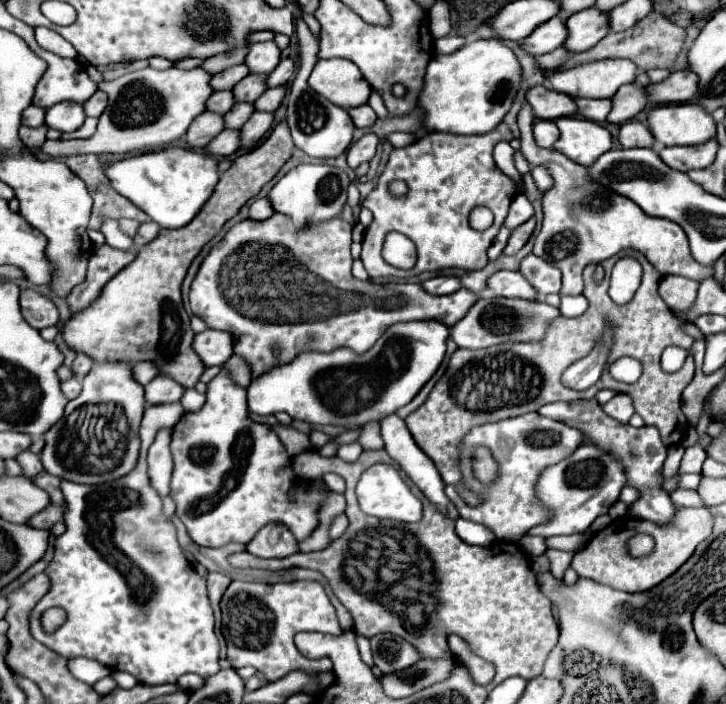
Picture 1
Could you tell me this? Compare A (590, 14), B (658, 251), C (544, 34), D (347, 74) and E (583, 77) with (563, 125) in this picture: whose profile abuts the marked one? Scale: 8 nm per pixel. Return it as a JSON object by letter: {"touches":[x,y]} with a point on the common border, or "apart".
{"A":"apart","B":{"touches":[569,158]},"C":"apart","D":"apart","E":"apart"}

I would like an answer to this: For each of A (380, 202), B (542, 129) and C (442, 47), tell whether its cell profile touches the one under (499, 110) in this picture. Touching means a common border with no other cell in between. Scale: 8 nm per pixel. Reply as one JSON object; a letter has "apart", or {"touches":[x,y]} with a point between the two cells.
{"A":{"touches":[465,134]},"B":"apart","C":{"touches":[453,52]}}

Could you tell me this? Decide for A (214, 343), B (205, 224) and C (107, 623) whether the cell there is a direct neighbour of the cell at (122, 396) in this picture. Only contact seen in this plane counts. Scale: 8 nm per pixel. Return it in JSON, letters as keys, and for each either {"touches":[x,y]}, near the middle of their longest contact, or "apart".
{"A":"apart","B":{"touches":[114,360]},"C":{"touches":[123,476]}}

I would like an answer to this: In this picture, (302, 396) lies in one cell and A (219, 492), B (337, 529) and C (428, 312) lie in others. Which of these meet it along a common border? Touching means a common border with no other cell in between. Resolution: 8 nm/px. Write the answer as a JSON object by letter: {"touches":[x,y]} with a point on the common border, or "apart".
{"A":{"touches":[246,400]},"B":"apart","C":{"touches":[350,347]}}

